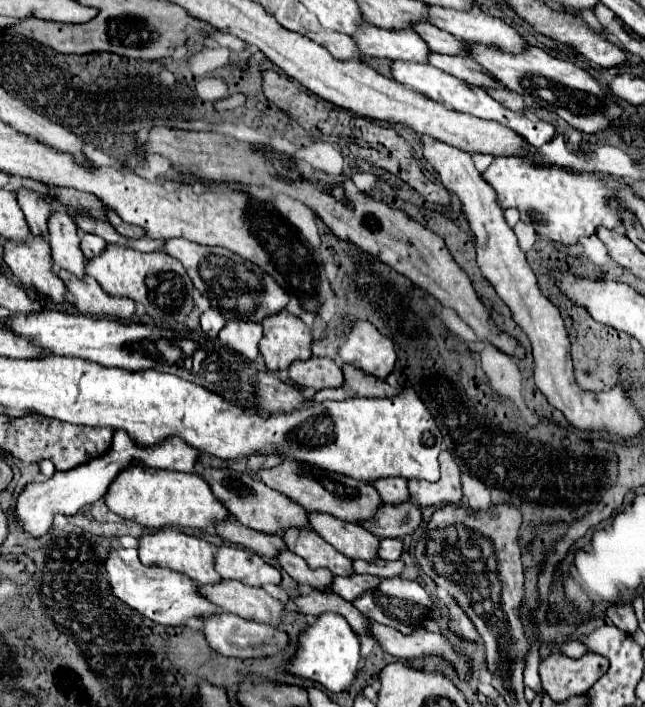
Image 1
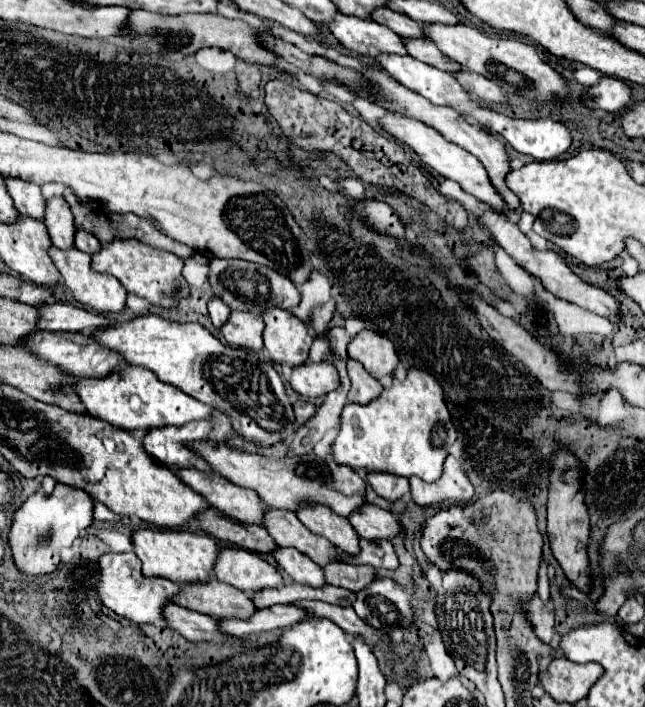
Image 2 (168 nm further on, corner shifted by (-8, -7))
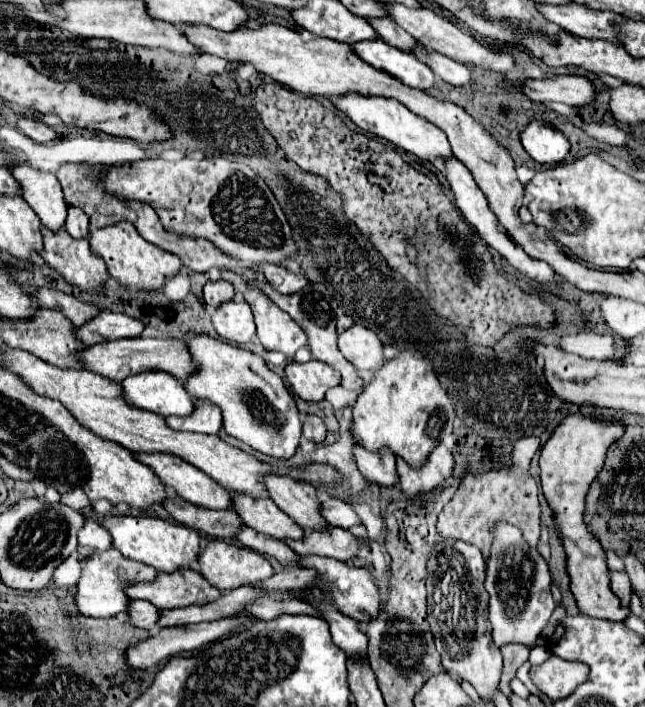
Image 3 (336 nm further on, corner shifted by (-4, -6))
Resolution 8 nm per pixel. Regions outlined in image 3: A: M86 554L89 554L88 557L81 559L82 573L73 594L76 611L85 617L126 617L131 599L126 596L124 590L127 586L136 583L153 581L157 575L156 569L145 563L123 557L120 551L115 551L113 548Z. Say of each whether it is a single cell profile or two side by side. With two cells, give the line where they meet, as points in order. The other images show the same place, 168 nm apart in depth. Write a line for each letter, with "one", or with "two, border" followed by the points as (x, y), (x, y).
A: one

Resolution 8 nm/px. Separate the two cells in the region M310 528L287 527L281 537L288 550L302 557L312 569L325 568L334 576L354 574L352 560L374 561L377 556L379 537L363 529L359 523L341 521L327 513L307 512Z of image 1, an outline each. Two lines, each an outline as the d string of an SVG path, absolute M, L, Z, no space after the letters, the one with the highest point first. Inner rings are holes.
M307 512L312 531L351 560L374 561L379 537L363 529L359 523L341 521L327 513Z
M287 527L281 537L288 550L302 557L312 569L325 568L334 576L354 574L352 560L312 531L312 528Z

